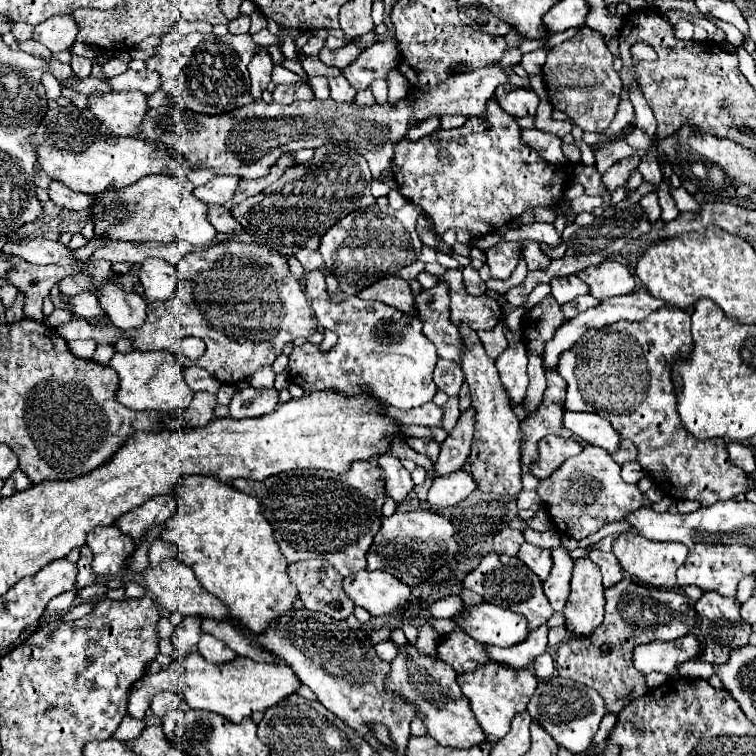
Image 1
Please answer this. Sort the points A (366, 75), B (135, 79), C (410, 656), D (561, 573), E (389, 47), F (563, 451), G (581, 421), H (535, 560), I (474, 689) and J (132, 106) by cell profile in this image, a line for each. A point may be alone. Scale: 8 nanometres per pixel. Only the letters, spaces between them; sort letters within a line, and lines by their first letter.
A E
B
C
D
F
G
H
I
J

